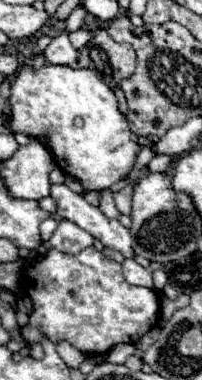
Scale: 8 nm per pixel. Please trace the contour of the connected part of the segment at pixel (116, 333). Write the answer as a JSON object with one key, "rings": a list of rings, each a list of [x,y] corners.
{"rings":[[[94,246],[80,254],[50,250],[26,270],[26,278],[34,310],[30,324],[20,332],[28,344],[38,342],[42,330],[52,342],[68,340],[80,352],[106,354],[116,344],[136,342],[158,322],[158,294],[150,288],[130,286],[122,276],[122,266],[108,260]]]}

